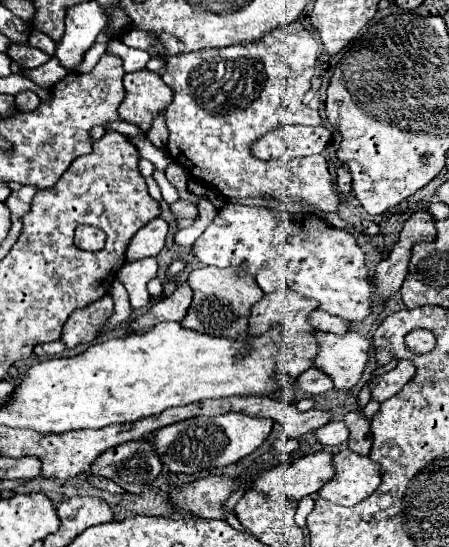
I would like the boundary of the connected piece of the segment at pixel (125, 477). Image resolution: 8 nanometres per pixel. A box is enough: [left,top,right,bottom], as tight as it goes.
[84,440,162,492]

